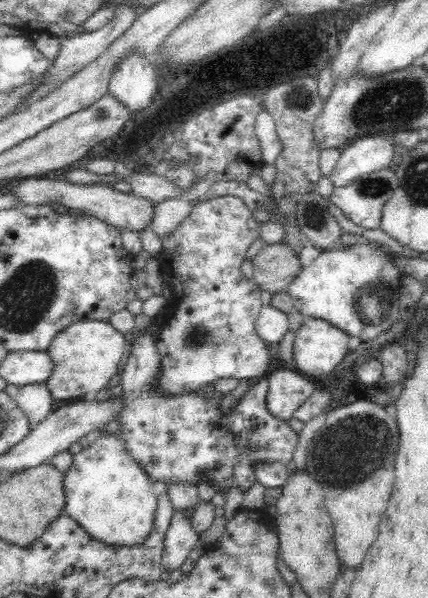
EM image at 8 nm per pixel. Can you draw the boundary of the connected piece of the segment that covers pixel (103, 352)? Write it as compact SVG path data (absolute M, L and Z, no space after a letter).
M81 320L63 327L44 349L52 363L51 373L44 381L53 400L84 397L87 392L99 392L118 371L127 346L125 337L115 331L107 320Z

